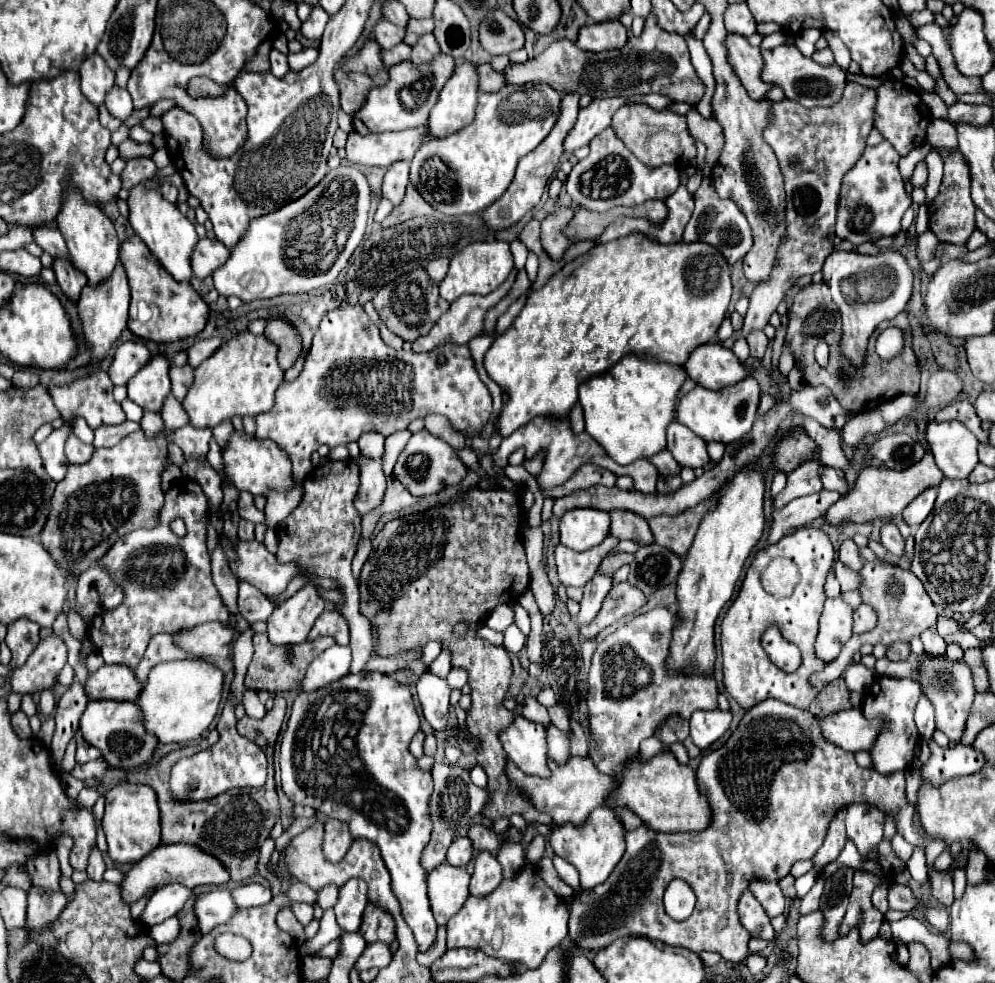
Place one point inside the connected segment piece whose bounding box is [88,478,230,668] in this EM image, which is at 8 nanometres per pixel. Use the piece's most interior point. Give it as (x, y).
(121, 636)

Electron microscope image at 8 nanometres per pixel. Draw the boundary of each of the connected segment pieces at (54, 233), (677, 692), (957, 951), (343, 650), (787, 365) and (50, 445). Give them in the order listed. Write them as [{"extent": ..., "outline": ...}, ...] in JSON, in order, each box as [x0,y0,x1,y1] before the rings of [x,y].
[{"extent":[34,226,68,258],"outline":[[[38,226],[34,230],[34,242],[44,252],[48,252],[52,258],[68,258],[66,242],[64,242],[60,230],[54,228],[54,226]]]},{"extent":[588,608,718,776],"outline":[[[654,608],[648,614],[634,618],[632,622],[610,634],[594,652],[590,674],[588,674],[588,710],[590,710],[590,758],[596,768],[604,774],[616,776],[628,766],[628,760],[636,756],[642,740],[650,738],[656,726],[662,724],[672,714],[690,718],[694,710],[714,710],[718,686],[712,676],[668,676],[666,674],[666,654],[670,646],[670,632],[676,616],[666,608]]]},{"extent":[950,940,974,962],"outline":[[[950,940],[950,958],[952,960],[966,960],[966,962],[970,962],[974,958],[974,952],[972,952],[972,948],[966,942]]]},{"extent":[302,646,350,690],"outline":[[[338,646],[324,650],[308,668],[306,678],[302,682],[302,690],[318,690],[328,686],[334,680],[340,680],[350,672],[350,646]]]},{"extent":[779,342,794,376],"outline":[[[784,342],[782,354],[779,359],[779,371],[783,376],[787,376],[790,370],[794,367],[794,358],[788,345]]]},{"extent":[38,418,76,482],"outline":[[[76,418],[64,420],[62,428],[54,430],[38,446],[40,456],[44,460],[44,468],[50,474],[50,478],[56,480],[56,482],[60,482],[66,476],[66,470],[68,470],[68,462],[66,462],[66,454],[64,454],[64,444],[66,444],[66,438],[70,436],[70,426],[74,426],[74,422],[76,422]]]}]

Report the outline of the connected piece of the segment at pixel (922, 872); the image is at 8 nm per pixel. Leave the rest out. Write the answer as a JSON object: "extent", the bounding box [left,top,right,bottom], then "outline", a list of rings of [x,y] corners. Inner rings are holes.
{"extent":[906,848,928,884],"outline":[[[916,848],[912,858],[906,862],[906,868],[910,872],[910,876],[918,882],[918,884],[926,884],[928,882],[928,866],[926,866],[926,854],[924,850]]]}

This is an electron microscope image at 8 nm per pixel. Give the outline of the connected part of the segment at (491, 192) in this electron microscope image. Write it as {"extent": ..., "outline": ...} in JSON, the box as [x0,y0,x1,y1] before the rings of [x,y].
{"extent":[410,82,560,216],"outline":[[[534,82],[534,84],[522,84],[522,86],[506,86],[500,92],[486,94],[482,92],[478,98],[476,118],[470,126],[466,126],[460,132],[454,132],[444,138],[432,138],[430,142],[422,144],[410,164],[410,182],[416,186],[416,190],[422,194],[422,198],[438,212],[444,212],[448,216],[458,214],[478,214],[486,210],[512,182],[516,164],[522,156],[532,152],[554,128],[560,116],[560,92],[554,88]]]}

